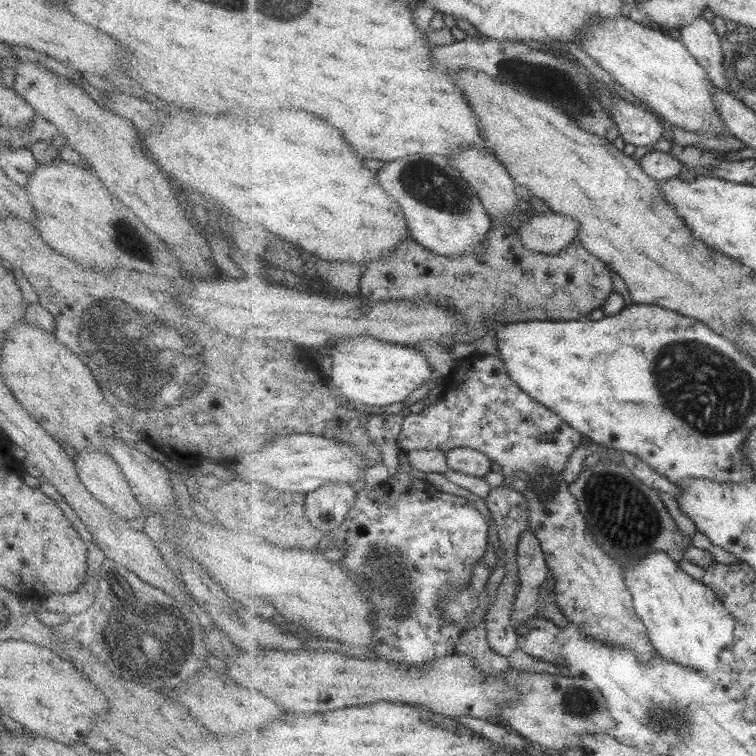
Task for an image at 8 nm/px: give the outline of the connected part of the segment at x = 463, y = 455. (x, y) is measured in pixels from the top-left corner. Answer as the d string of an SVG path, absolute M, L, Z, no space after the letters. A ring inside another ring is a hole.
M453 448L448 450L446 455L447 464L451 469L476 477L489 474L494 463L490 456L474 448Z

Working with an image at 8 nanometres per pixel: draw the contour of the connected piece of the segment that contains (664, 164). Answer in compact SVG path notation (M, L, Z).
M650 151L639 159L643 171L653 180L673 180L679 178L683 172L692 170L687 163L675 158L671 152Z

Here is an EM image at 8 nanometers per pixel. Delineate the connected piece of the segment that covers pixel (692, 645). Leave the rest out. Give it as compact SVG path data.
M665 551L655 552L639 560L637 564L627 566L623 573L626 574L627 587L631 589L634 596L635 610L649 629L651 642L661 656L682 666L711 668L711 664L715 664L719 656L727 654L727 650L731 648L729 644L735 638L733 636L735 618L725 609L725 605L723 605L723 616L721 616L722 600L710 585L687 576L687 572Z

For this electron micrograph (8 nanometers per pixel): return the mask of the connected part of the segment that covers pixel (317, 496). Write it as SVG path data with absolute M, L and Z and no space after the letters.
M325 484L306 495L304 512L310 524L323 532L338 529L358 499L352 484Z

